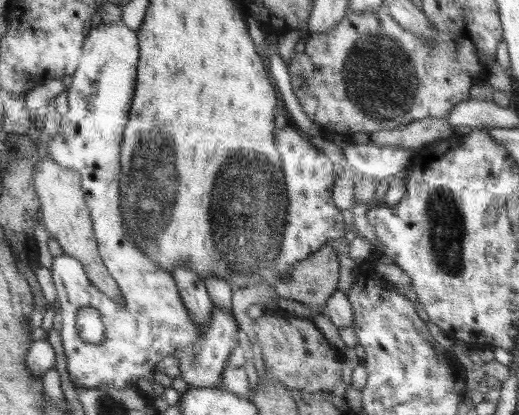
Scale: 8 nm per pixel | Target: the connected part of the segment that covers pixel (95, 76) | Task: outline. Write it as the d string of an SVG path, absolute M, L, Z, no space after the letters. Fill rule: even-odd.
M121 20L114 23L102 23L93 27L90 36L86 37L85 50L81 57L81 65L72 73L72 84L67 88L68 110L61 115L59 131L47 143L48 159L53 159L60 167L77 171L81 176L81 187L84 190L84 198L89 206L93 232L96 236L99 254L116 284L121 291L124 304L113 302L106 294L99 292L88 280L82 264L74 257L64 254L53 257L50 272L58 291L56 309L62 316L62 329L60 330L62 346L66 356L66 367L70 379L75 385L84 387L106 387L112 385L117 389L127 387L140 377L149 377L156 364L164 360L169 354L177 354L179 359L180 377L190 387L222 387L222 371L224 365L232 353L232 349L238 345L238 325L231 312L220 310L212 306L210 324L202 330L194 328L190 314L186 306L181 302L172 273L166 272L146 257L142 250L125 234L122 225L122 210L118 197L118 186L121 165L119 162L120 149L129 110L134 98L134 87L139 61L139 42L137 33L128 28ZM82 307L96 308L102 315L104 323L104 340L100 344L84 342L78 334L76 315Z

